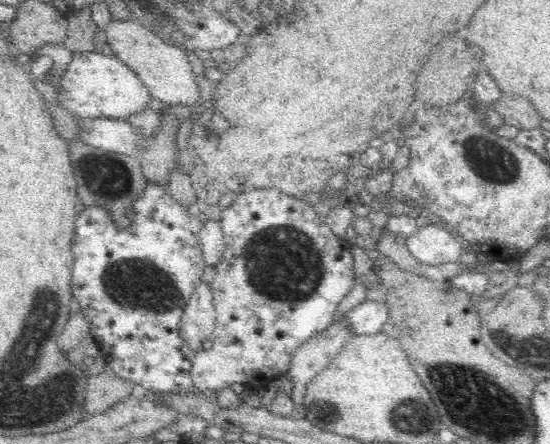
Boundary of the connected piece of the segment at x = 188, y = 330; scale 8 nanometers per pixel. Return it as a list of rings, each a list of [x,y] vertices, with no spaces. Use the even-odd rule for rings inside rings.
[[[201,282],[197,292],[185,306],[180,320],[180,335],[192,351],[204,350],[203,341],[209,339],[216,323],[216,309],[210,283]]]

